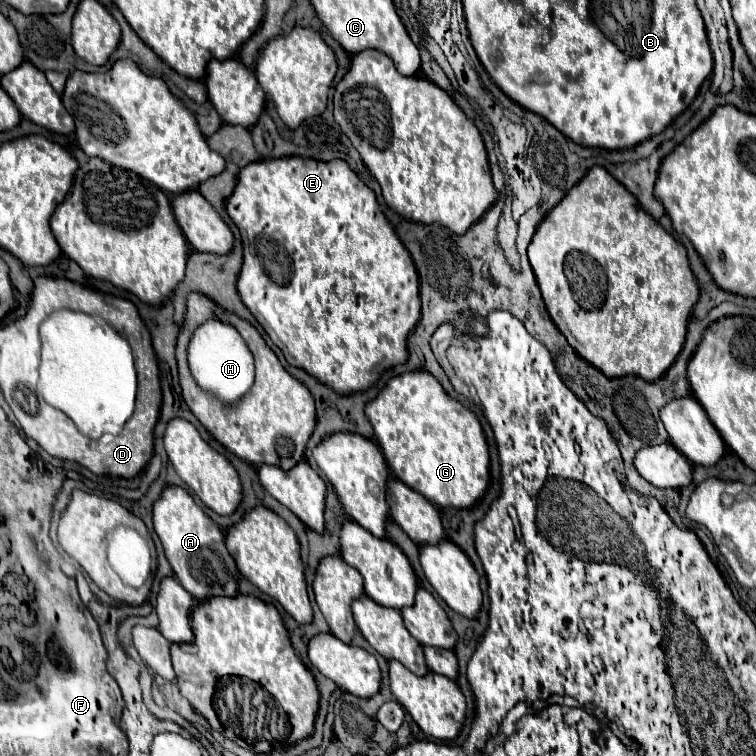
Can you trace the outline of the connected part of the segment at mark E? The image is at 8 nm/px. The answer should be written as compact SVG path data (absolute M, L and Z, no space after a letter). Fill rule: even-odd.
M284 156L284 158L258 160L254 164L248 164L238 174L238 184L230 200L226 202L226 210L228 210L228 216L234 220L234 224L240 226L240 236L244 246L244 264L238 276L240 298L246 304L246 308L252 312L252 316L260 322L260 326L266 330L270 340L282 350L290 366L306 370L308 374L318 378L322 384L332 388L336 394L352 394L352 392L368 390L386 368L406 362L408 358L406 340L420 320L420 294L418 294L416 266L412 262L410 252L400 242L394 228L388 224L386 216L382 214L374 192L350 170L350 166L344 160L320 162L312 158Z

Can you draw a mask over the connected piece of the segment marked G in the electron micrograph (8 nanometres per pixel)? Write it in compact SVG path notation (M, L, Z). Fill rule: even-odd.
M416 370L394 376L386 388L366 404L366 416L374 428L376 442L380 444L392 474L406 486L414 488L418 494L440 508L470 508L484 496L490 480L490 452L484 430L476 414L462 402L448 396L432 374Z

